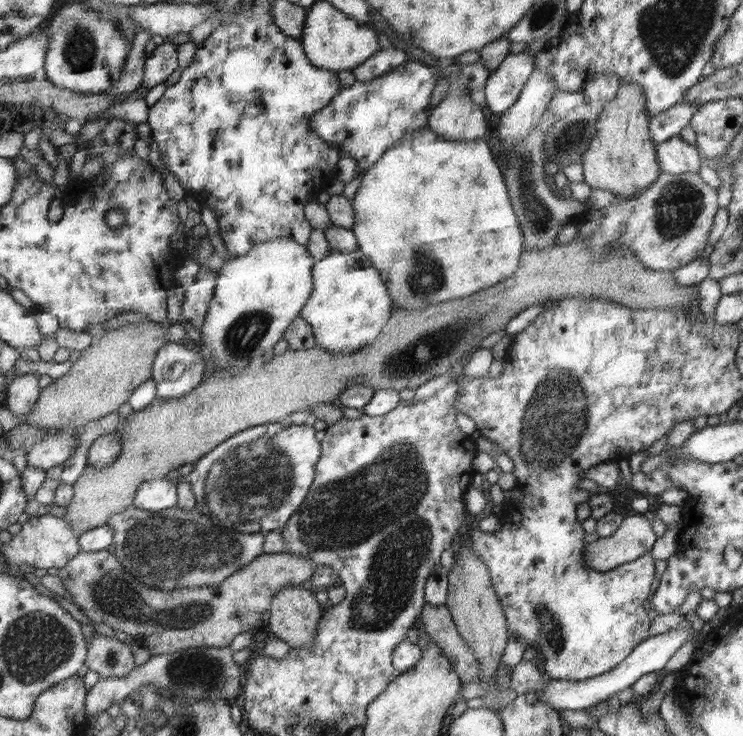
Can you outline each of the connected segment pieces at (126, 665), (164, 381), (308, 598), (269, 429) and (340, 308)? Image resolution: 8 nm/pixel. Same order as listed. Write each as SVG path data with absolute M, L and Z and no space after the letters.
M94 633L88 641L88 668L100 677L124 677L136 670L131 645Z
M168 342L160 347L152 367L152 379L161 399L175 399L188 394L202 382L206 361L198 349Z
M304 585L284 587L274 596L270 609L270 630L275 637L292 649L312 646L323 618L314 590L304 590Z
M290 423L260 424L244 429L225 440L218 447L196 460L194 470L184 480L191 483L198 506L196 511L211 516L222 527L241 533L263 533L280 531L291 520L291 516L302 506L314 480L314 466L320 458L320 442L316 440L316 429L312 423L294 425Z
M360 249L350 253L332 250L329 256L321 259L315 265L314 283L315 288L311 298L303 307L300 316L308 322L307 324L310 324L318 347L322 347L328 352L350 354L378 339L383 332L384 324L389 321L388 318L391 318L390 312L392 312L394 304L388 296L386 284L380 278L380 272L376 272L372 268L372 262L366 253L362 253Z

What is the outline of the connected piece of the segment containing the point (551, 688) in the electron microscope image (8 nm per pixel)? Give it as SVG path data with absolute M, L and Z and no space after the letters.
M686 621L686 623L682 623L682 625L678 625L678 627L664 634L649 636L622 663L612 668L612 671L606 675L594 677L586 681L558 681L547 679L544 691L539 694L538 700L546 705L552 706L556 711L589 710L591 707L611 699L618 692L632 687L642 676L655 671L663 672L666 662L680 650L680 646L688 640L688 637L692 638L692 630L692 623Z

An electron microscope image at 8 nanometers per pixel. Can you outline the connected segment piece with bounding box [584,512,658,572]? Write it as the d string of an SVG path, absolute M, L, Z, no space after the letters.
M635 512L624 517L610 536L587 543L584 560L596 572L608 572L646 555L657 538L652 528L652 516L648 513L646 518Z

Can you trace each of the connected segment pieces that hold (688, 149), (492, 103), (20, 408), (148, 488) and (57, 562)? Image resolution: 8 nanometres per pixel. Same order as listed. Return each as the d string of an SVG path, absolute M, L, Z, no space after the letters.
M680 135L672 136L655 147L659 155L660 168L663 168L664 172L668 174L700 172L702 153L696 145L684 141Z
M525 50L509 54L485 82L486 104L494 114L502 114L518 99L534 71L536 55Z
M24 374L20 376L10 376L6 383L7 390L5 406L18 417L18 421L24 424L26 413L32 413L34 403L40 396L40 386L38 385L39 374Z
M158 478L139 487L132 506L145 511L164 511L176 507L178 502L178 481Z
M50 514L31 516L10 542L2 545L1 552L6 558L6 562L2 563L2 566L29 564L36 568L64 568L71 558L80 553L78 540L76 532L63 518Z

